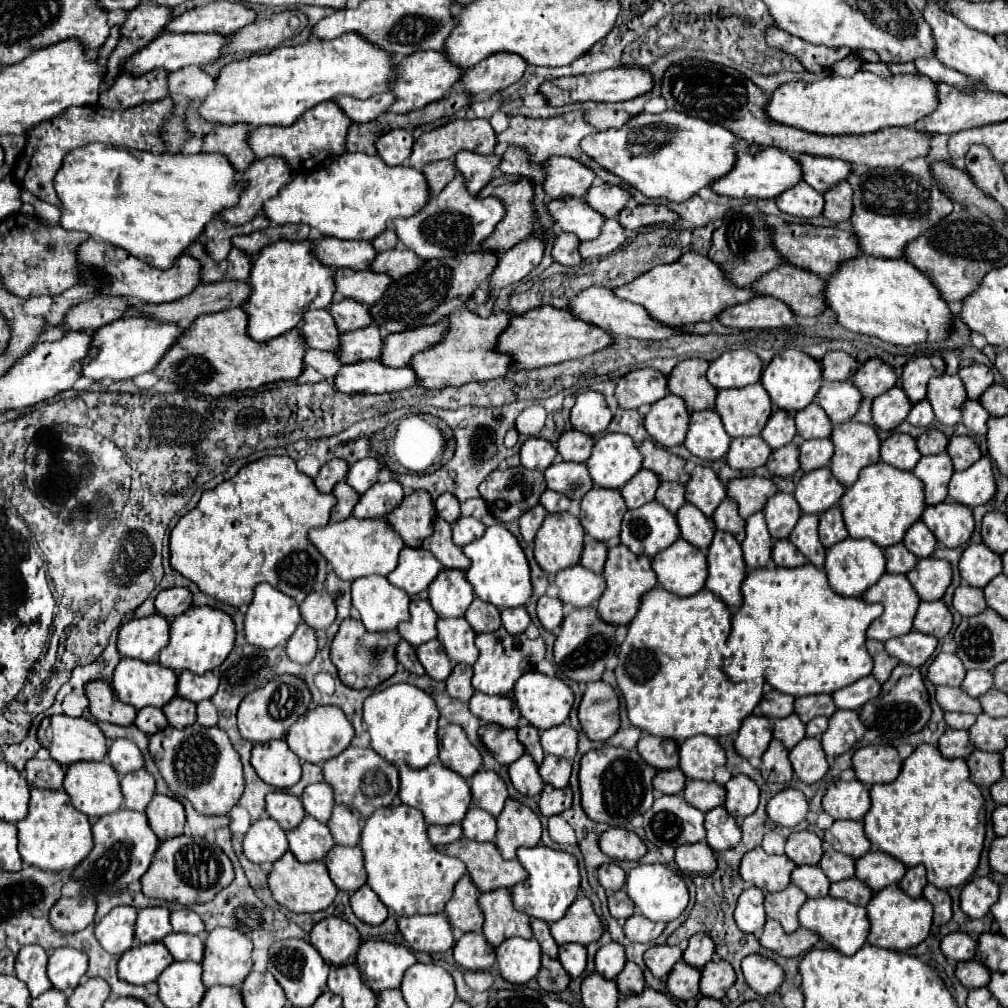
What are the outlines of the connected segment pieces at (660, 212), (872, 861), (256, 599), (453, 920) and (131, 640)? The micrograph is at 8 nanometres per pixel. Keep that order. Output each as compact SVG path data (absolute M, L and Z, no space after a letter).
M638 205L619 214L619 224L625 230L639 230L647 225L663 222L674 223L678 219L678 215L664 205Z
M871 850L863 858L855 860L855 878L859 878L873 892L897 884L897 880L901 880L901 876L905 874L905 870L907 868L897 858L877 850Z
M261 582L255 586L253 600L245 614L245 640L259 648L279 646L289 640L291 632L299 626L299 622L301 622L301 614L299 614L297 602L293 598L289 598L287 594L279 592L277 588L273 588L271 584Z
M467 874L455 884L453 896L443 912L453 928L461 932L481 932L483 914L477 906L477 888L473 888Z
M159 614L133 618L121 626L117 650L123 658L155 662L159 650L169 642L169 624Z

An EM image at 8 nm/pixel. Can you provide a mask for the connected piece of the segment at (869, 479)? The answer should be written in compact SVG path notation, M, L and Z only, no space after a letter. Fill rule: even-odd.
M877 462L863 468L859 480L845 490L839 504L849 536L867 538L875 542L879 548L899 544L907 528L913 522L917 522L921 518L921 512L925 510L925 502L921 496L921 482L913 476L913 472L897 470L885 462Z

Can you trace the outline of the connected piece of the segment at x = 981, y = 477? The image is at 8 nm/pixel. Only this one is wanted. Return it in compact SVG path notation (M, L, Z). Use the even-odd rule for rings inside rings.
M989 458L977 460L963 472L955 472L949 482L949 498L967 508L989 502L995 494L995 478Z

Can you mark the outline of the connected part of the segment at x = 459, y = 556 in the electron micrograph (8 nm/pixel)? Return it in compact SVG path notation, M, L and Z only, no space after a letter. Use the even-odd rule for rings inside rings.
M441 518L435 520L435 532L423 542L423 548L429 550L443 564L443 568L455 568L465 572L471 564L471 560L461 552L461 548L453 544L451 526Z

